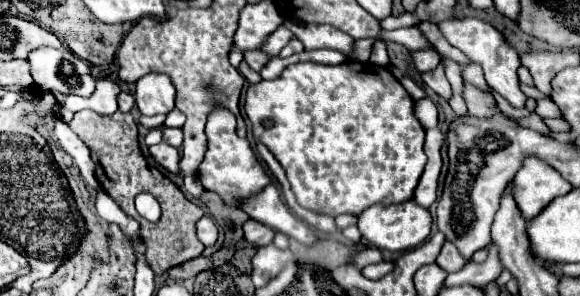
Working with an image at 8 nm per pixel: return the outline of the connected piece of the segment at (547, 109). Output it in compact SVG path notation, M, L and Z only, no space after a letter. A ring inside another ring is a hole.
M540 99L536 105L536 113L546 119L546 117L560 117L560 111L556 107L556 103L552 103L552 99Z

